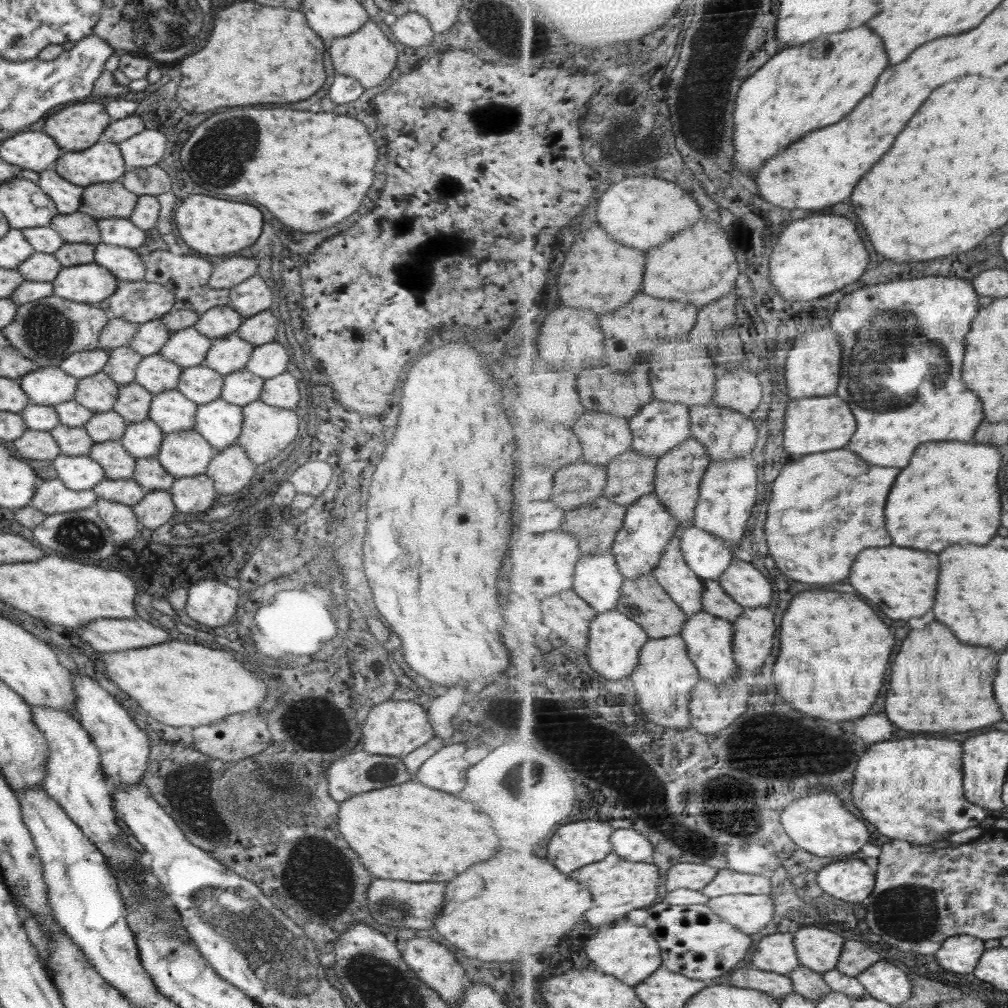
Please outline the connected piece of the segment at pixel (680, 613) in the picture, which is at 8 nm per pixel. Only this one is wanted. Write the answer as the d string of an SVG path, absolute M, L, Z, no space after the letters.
M652 573L626 580L623 586L623 597L620 599L617 609L622 614L627 614L630 618L635 619L635 622L640 623L652 639L680 635L690 621L690 617L683 607L679 605L679 602L676 602L676 599Z

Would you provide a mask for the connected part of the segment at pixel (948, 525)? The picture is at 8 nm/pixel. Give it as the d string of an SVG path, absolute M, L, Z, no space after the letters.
M932 442L920 446L912 466L900 474L888 502L888 530L898 546L944 552L960 542L988 544L1002 528L998 476L1005 449L974 442Z

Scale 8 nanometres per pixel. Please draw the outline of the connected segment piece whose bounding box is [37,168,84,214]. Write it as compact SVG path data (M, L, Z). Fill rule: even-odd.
M50 168L43 170L42 174L39 173L37 185L55 203L58 213L72 214L78 211L78 207L82 204L84 188L70 184Z

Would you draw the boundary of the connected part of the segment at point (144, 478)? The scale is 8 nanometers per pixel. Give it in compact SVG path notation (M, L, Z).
M156 457L135 459L135 473L131 478L148 492L153 490L169 491L174 477L159 463Z

